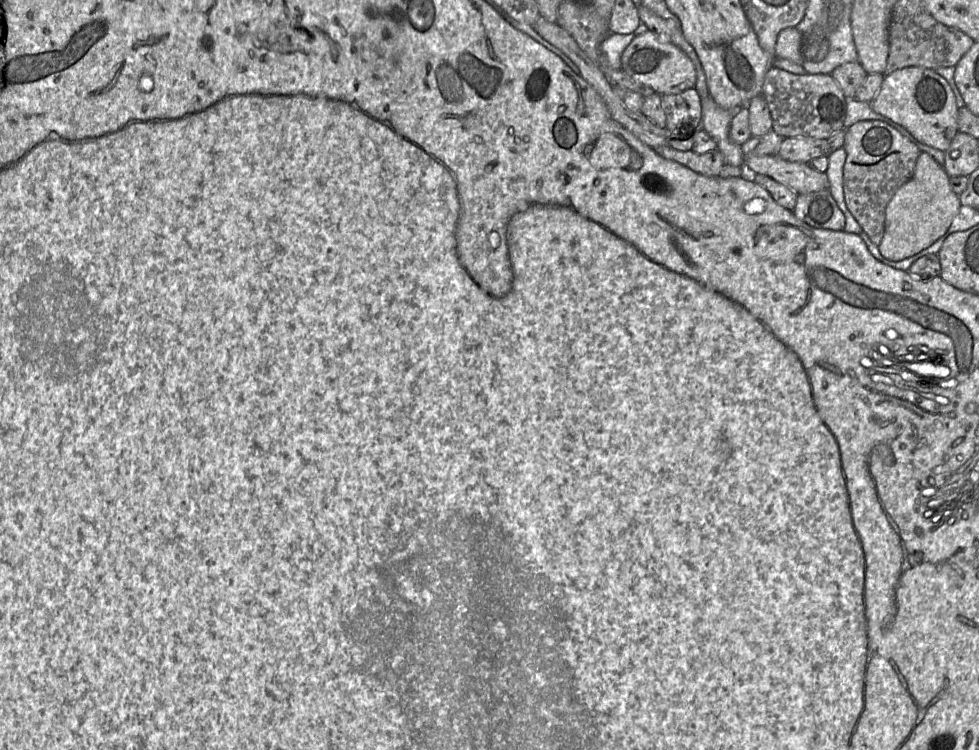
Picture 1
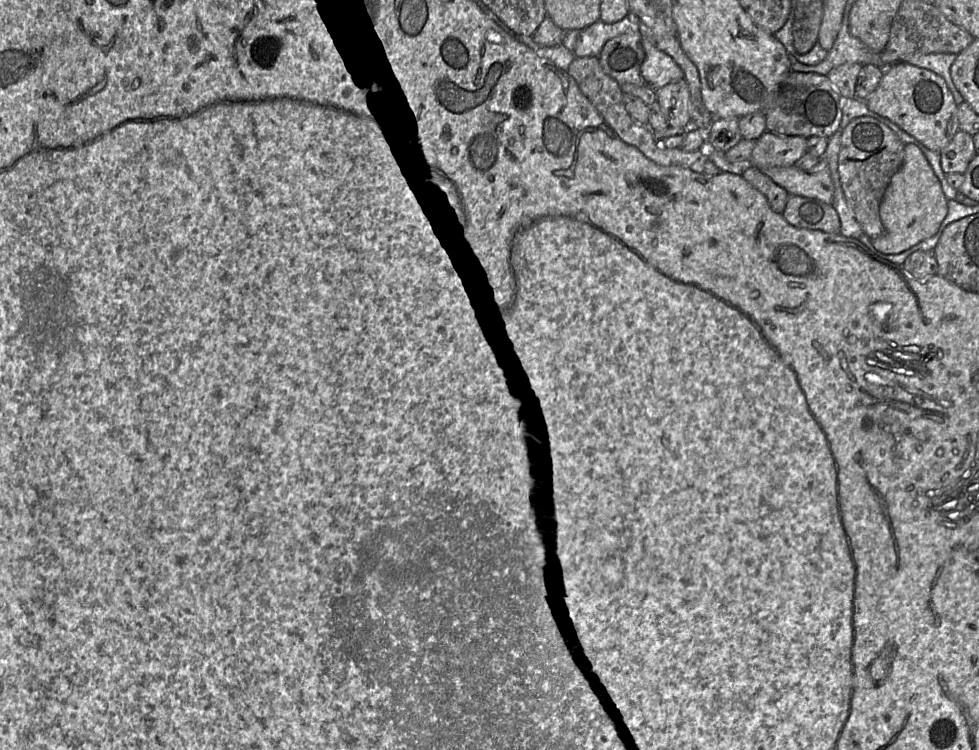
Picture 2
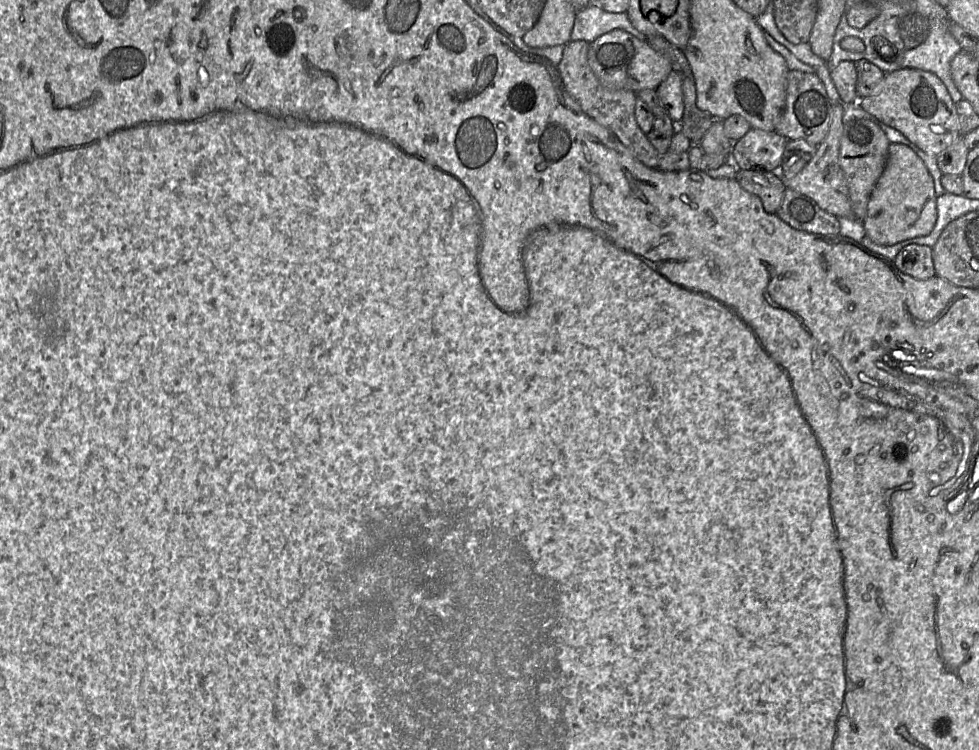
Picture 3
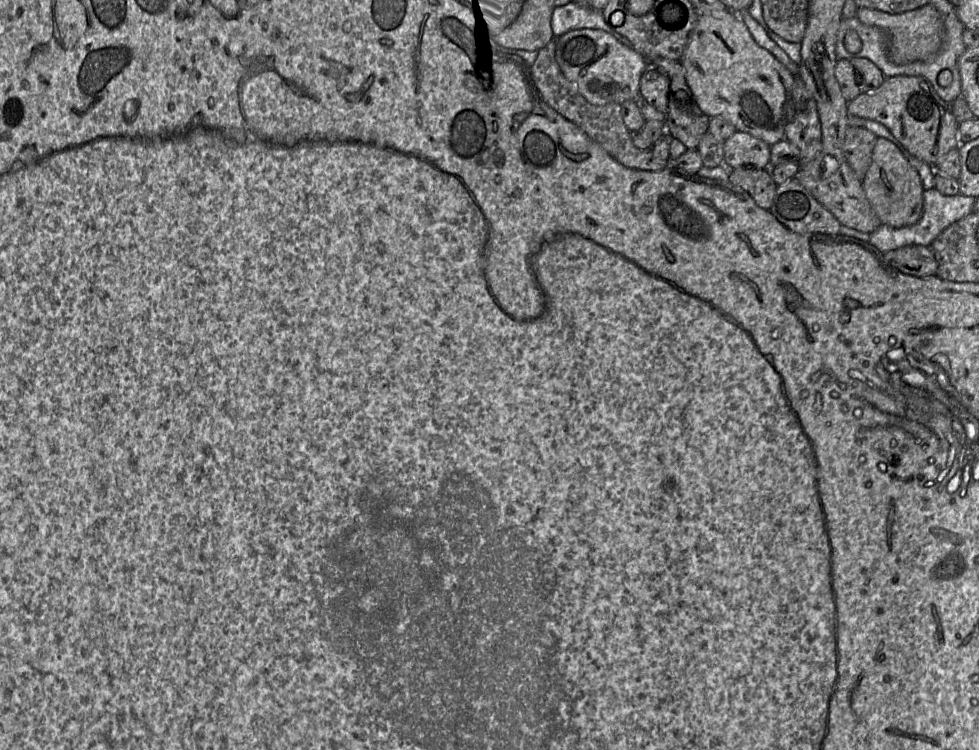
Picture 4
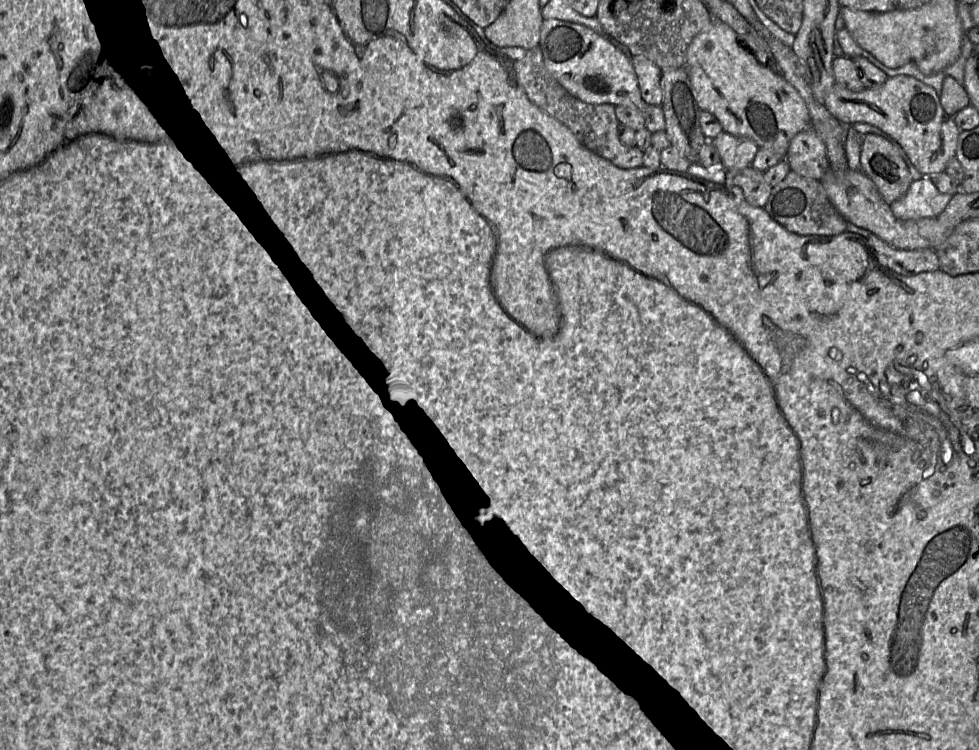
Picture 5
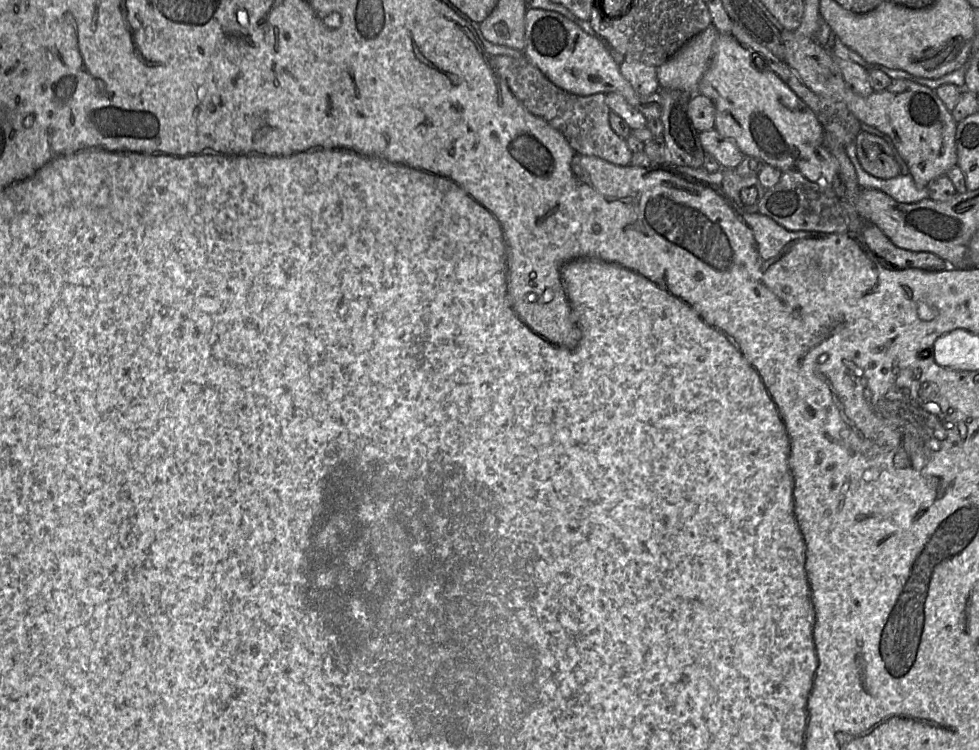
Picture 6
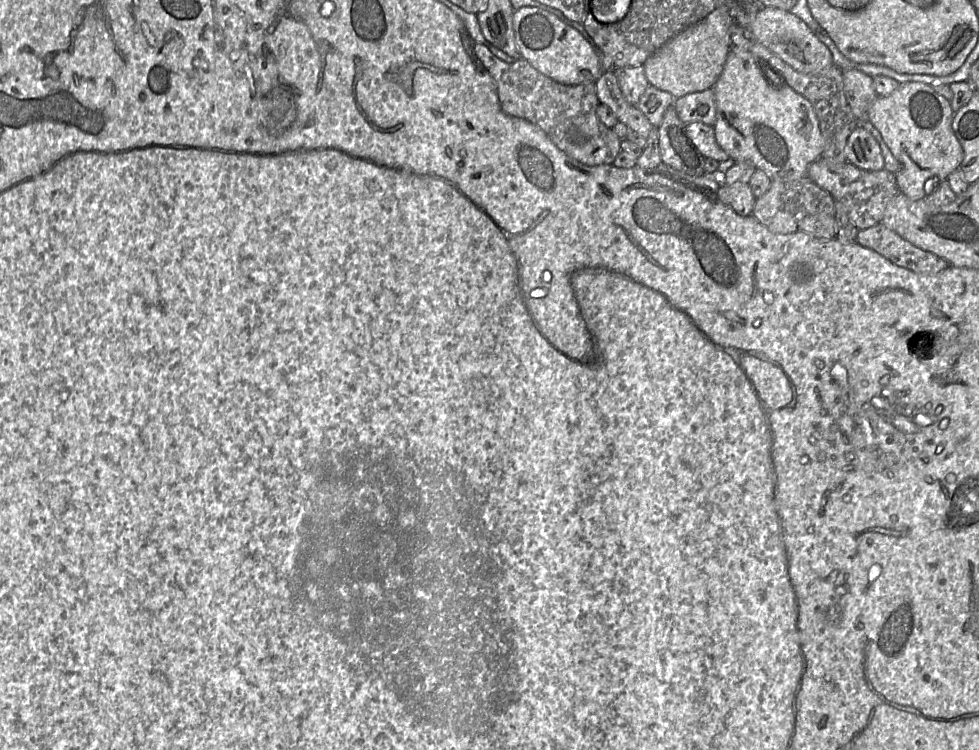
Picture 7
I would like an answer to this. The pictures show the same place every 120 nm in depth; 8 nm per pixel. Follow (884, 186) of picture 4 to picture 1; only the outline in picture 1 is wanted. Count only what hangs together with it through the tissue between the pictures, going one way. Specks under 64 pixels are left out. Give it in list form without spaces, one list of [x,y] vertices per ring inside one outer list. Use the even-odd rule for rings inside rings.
[[[928,153],[917,158],[912,178],[901,186],[886,207],[885,232],[878,246],[881,254],[891,261],[901,261],[931,246],[949,229],[962,206],[950,187],[950,178]]]

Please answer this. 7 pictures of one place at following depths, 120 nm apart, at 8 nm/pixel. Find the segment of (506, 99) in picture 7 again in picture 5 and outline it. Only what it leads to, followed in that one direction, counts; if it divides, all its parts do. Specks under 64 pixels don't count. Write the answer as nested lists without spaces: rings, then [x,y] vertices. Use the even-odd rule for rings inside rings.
[[[539,45],[527,50],[522,59],[513,61],[512,72],[516,83],[524,90],[529,100],[565,125],[587,149],[618,168],[642,167],[643,152],[636,146],[626,146],[619,140],[619,121],[615,115],[615,106],[608,103],[590,104],[570,95],[546,70]]]

